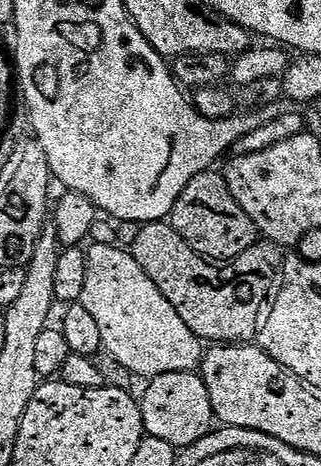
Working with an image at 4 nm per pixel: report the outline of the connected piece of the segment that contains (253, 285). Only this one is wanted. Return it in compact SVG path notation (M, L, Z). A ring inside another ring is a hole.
M166 221L148 222L140 225L138 230L139 235L136 236L135 243L129 246L129 253L149 276L149 280L153 280L153 284L162 292L165 300L173 304L177 316L185 320L187 327L199 339L207 344L247 344L258 335L265 303L281 285L281 271L285 258L284 255L279 255L282 254L280 247L274 242L260 240L241 256L218 266L193 253L179 237L172 233Z

